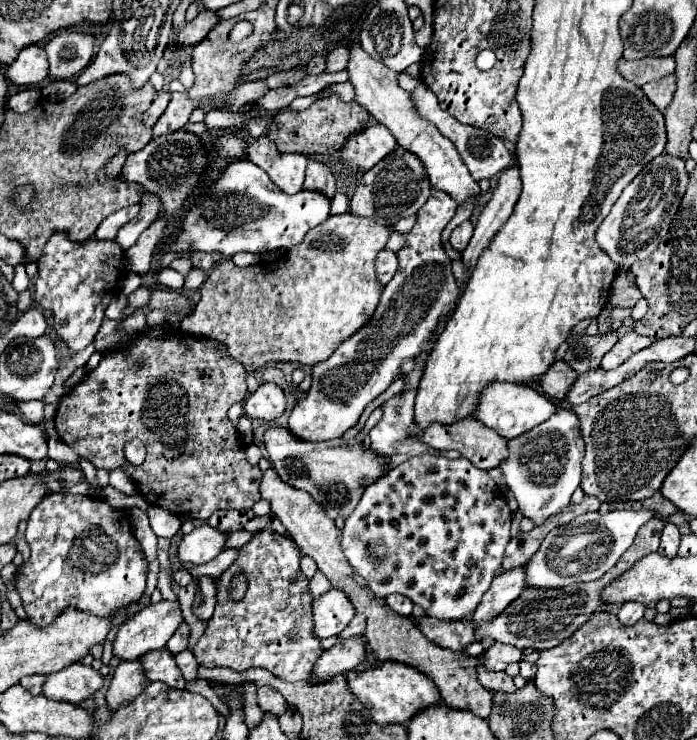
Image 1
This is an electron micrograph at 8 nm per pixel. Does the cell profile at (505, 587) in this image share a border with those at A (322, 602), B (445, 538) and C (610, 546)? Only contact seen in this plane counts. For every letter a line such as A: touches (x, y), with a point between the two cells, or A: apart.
A: apart
B: touches (485, 592)
C: touches (524, 577)

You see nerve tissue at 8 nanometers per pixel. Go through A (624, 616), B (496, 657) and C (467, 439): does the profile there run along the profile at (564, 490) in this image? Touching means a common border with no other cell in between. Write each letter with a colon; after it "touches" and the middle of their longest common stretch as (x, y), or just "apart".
A: apart
B: apart
C: touches (508, 455)

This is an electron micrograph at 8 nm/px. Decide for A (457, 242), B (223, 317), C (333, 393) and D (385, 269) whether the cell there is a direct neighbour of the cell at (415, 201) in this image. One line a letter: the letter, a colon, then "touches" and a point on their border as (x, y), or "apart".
A: apart
B: touches (371, 218)
C: touches (425, 202)
D: apart

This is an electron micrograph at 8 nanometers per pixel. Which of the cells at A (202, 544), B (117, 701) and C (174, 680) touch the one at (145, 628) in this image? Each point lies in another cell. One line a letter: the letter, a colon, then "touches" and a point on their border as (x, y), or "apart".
A: apart
B: touches (130, 660)
C: touches (151, 650)

